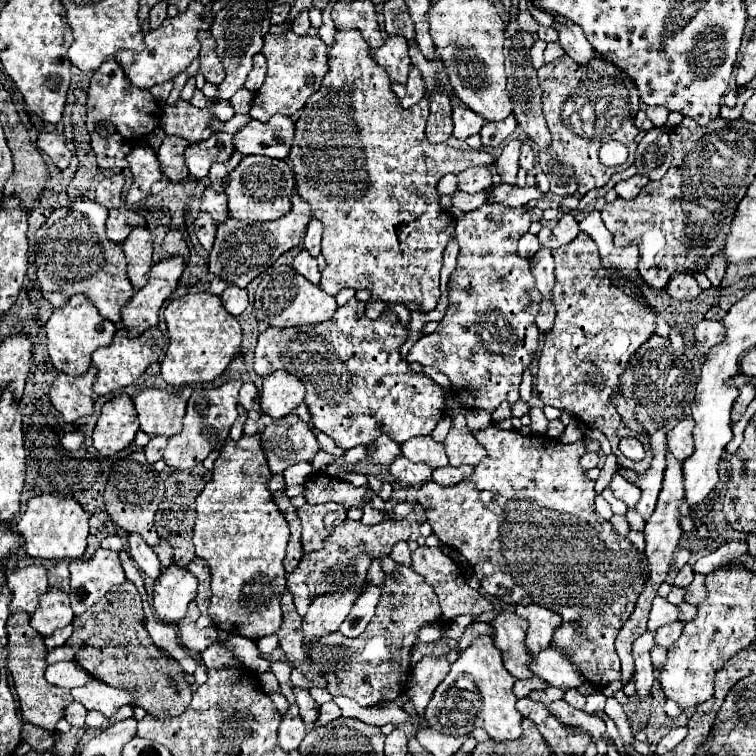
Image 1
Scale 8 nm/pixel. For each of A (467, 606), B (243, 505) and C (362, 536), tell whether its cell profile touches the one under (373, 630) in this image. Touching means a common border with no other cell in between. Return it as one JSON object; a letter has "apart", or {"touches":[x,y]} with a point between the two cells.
{"A":{"touches":[432,589]},"B":{"touches":[281,610]},"C":{"touches":[293,602]}}

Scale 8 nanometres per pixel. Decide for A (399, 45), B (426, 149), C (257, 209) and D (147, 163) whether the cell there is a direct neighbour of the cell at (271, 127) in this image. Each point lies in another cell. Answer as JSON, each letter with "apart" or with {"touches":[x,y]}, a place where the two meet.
{"A":"apart","B":{"touches":[293,140]},"C":{"touches":[267,156]},"D":"apart"}

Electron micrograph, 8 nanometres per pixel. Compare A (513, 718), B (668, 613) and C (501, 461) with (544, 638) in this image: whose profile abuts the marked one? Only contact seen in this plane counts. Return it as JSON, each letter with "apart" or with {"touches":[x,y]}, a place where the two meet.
{"A":"apart","B":"apart","C":{"touches":[548,609]}}

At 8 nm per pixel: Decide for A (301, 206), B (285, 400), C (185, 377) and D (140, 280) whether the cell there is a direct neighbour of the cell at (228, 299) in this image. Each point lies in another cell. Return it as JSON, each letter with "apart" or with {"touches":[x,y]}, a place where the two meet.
{"A":{"touches":[237,286]},"B":"apart","C":{"touches":[226,308]},"D":"apart"}

